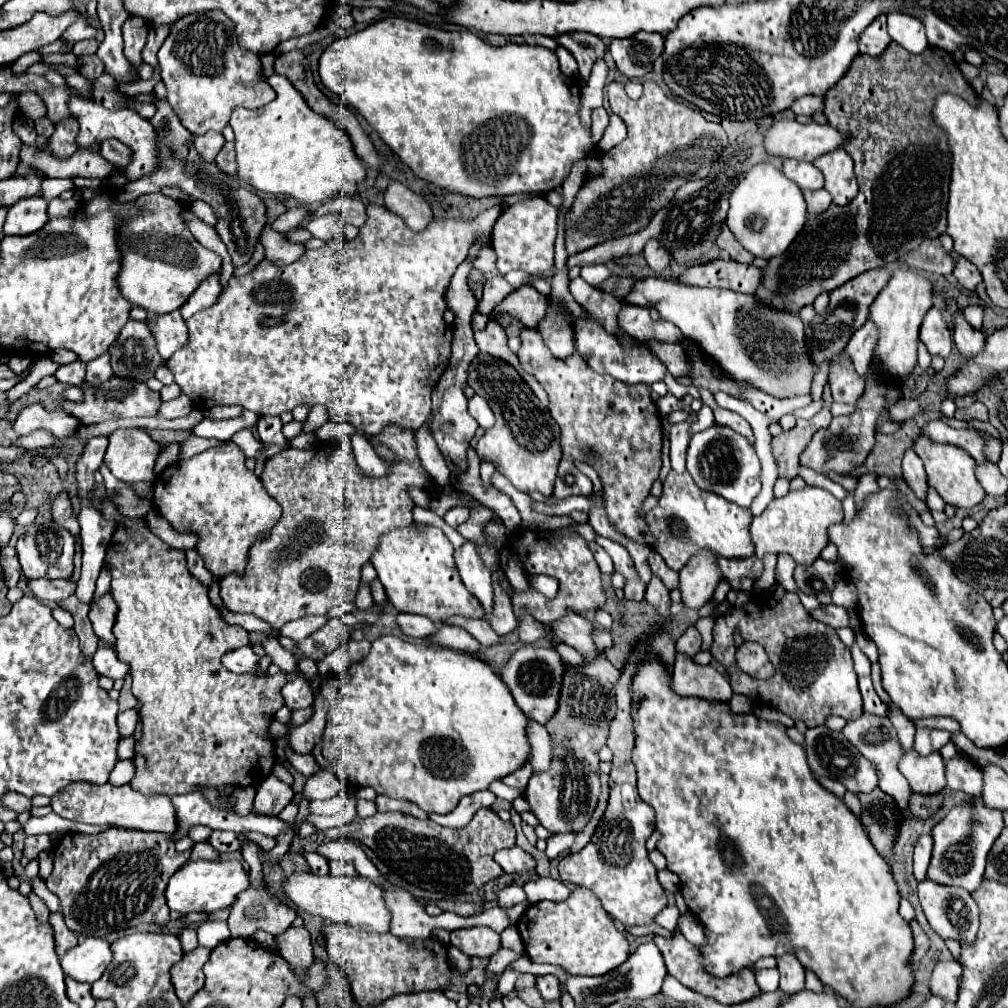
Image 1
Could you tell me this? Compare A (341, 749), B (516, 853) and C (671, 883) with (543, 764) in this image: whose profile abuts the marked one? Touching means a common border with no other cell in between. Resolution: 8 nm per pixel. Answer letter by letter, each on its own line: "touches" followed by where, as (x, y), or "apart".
A: touches (527, 740)
B: apart
C: apart

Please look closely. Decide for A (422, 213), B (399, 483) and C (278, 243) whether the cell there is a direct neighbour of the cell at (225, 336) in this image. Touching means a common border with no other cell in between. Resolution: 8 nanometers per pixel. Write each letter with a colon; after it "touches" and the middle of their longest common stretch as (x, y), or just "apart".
A: touches (405, 220)
B: touches (397, 425)
C: touches (288, 263)

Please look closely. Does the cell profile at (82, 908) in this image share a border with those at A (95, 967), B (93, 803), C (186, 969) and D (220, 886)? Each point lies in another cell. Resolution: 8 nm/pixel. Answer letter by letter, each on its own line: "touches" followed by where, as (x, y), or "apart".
A: touches (91, 935)
B: touches (141, 829)
C: apart
D: touches (167, 884)

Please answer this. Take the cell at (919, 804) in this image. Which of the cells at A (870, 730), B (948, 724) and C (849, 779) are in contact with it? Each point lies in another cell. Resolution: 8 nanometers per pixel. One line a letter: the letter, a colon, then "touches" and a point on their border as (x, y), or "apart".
A: touches (907, 800)
B: apart
C: apart

